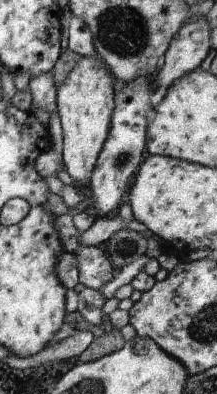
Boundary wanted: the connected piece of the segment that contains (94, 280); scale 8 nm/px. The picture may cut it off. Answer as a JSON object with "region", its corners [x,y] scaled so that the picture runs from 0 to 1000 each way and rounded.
{"region":[[[369,624],[336,642],[364,678],[364,716],[382,718],[392,731],[465,734],[512,708],[530,708],[539,688],[470,627]]]}

